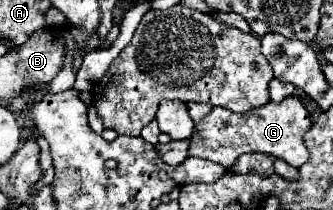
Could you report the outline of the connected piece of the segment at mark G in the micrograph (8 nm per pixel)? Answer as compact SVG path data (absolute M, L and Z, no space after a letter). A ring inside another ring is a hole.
M286 97L282 103L270 101L250 113L232 113L224 107L214 107L204 119L196 121L194 133L190 137L188 155L220 163L224 169L230 169L236 159L244 153L270 153L278 159L284 159L292 167L300 167L308 161L308 149L304 145L304 133L312 127L310 113L298 97Z

